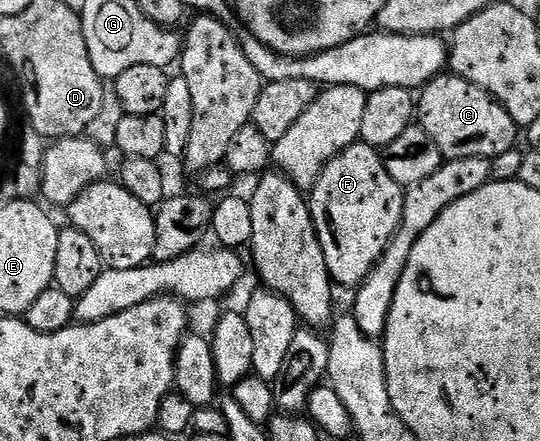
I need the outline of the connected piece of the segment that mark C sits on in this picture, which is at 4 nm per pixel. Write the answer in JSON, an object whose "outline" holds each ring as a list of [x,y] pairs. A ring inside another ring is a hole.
{"outline":[[[454,73],[439,75],[418,92],[417,123],[425,129],[425,133],[429,133],[429,137],[433,137],[433,141],[437,141],[437,147],[441,149],[444,160],[464,159],[465,157],[493,160],[501,153],[516,147],[515,138],[518,135],[520,138],[521,135],[520,128],[515,126],[513,117],[509,117],[507,110],[493,96]]]}

